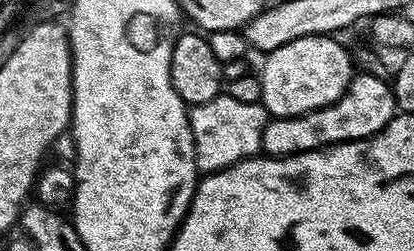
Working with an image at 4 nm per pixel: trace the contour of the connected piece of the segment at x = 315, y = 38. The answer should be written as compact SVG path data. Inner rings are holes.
M308 35L264 56L265 64L259 70L261 103L270 116L306 115L343 97L354 77L355 64L350 52L345 52L335 40L328 35Z

